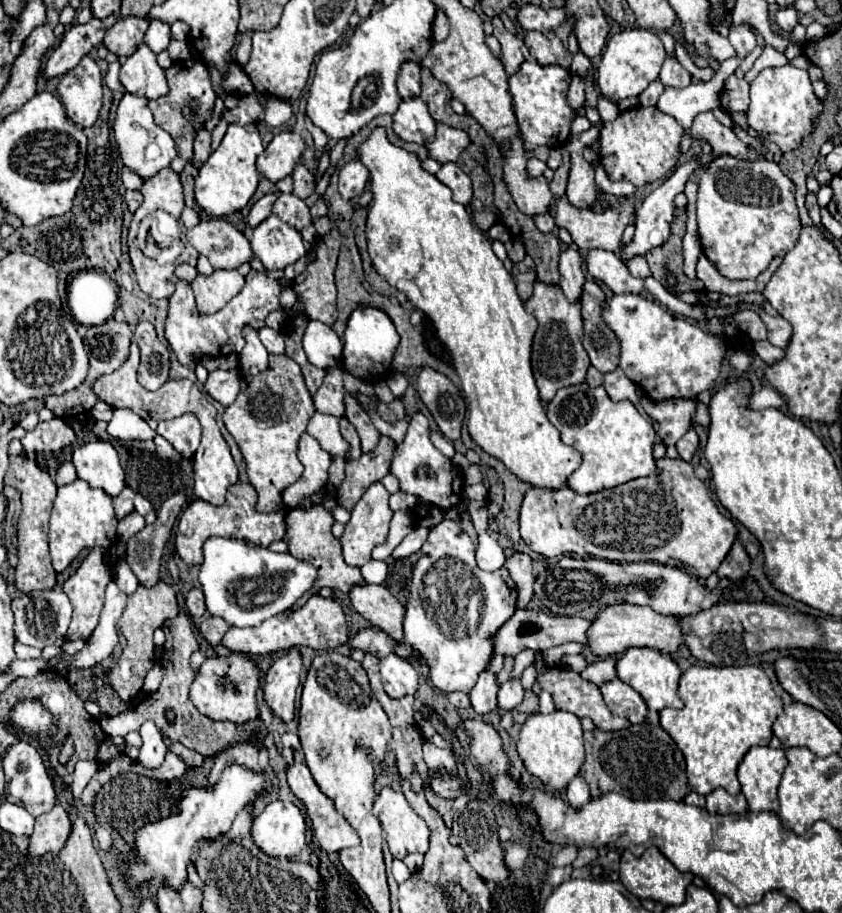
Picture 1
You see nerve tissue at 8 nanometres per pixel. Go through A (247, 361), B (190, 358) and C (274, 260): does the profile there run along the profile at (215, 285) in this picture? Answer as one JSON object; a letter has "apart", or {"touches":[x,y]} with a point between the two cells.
{"A":"apart","B":{"touches":[217,310]},"C":"apart"}

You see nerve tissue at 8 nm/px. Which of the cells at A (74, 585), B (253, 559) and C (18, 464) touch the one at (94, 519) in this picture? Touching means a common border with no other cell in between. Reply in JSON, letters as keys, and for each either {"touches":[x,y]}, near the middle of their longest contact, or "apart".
{"A":{"touches":[100,547]},"B":"apart","C":{"touches":[47,533]}}

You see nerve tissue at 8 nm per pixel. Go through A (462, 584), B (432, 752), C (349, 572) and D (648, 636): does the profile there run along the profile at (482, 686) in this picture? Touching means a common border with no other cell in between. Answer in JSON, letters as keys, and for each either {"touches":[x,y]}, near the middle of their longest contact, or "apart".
{"A":{"touches":[476,681]},"B":"apart","C":"apart","D":"apart"}

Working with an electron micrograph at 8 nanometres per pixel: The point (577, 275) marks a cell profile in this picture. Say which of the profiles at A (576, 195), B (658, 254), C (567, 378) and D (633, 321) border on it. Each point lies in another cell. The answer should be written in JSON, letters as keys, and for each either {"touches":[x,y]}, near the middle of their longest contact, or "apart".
{"A":"apart","B":"apart","C":{"touches":[565,296]},"D":"apart"}

